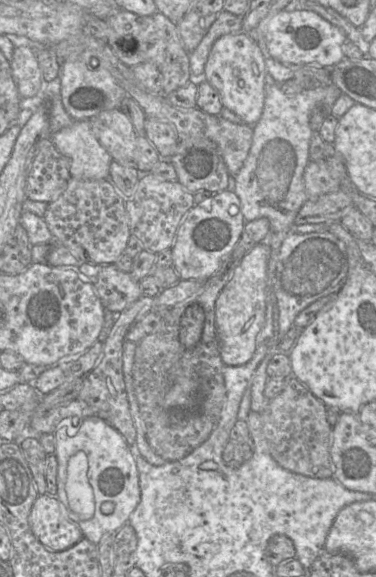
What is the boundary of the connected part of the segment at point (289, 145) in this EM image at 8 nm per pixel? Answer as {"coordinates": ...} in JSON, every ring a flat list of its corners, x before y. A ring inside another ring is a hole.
{"coordinates":[[265,58,265,97,260,119,253,125,252,144,241,169,234,176,235,190,246,222,267,218,273,232,292,233,294,220,307,196,304,170,309,159,313,130,310,116,316,106,326,110,326,86,304,89,298,94,284,94,280,84,294,77,294,72,281,62]]}

